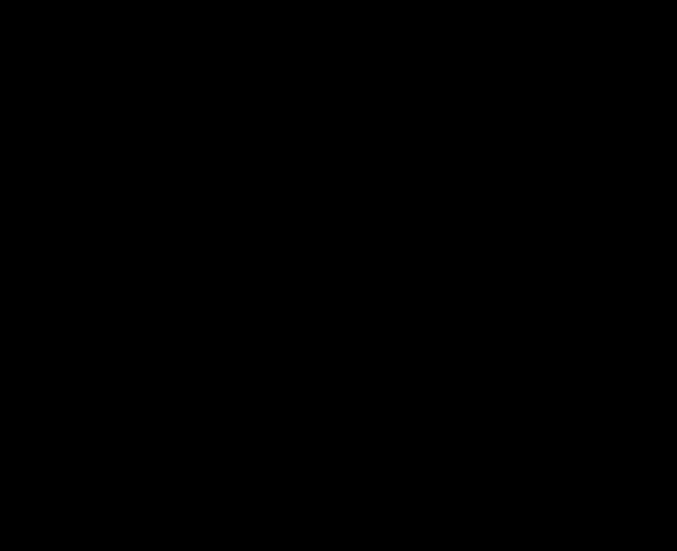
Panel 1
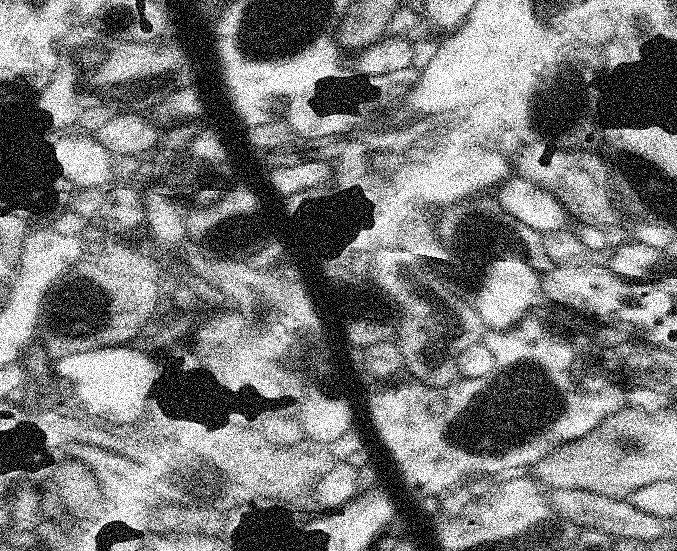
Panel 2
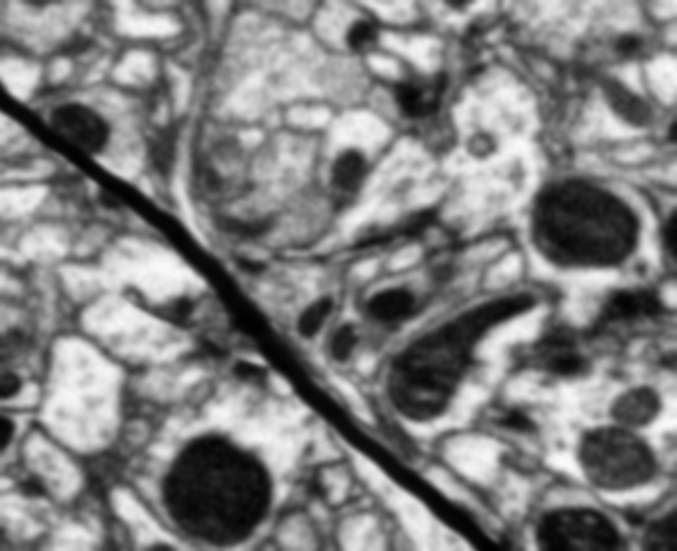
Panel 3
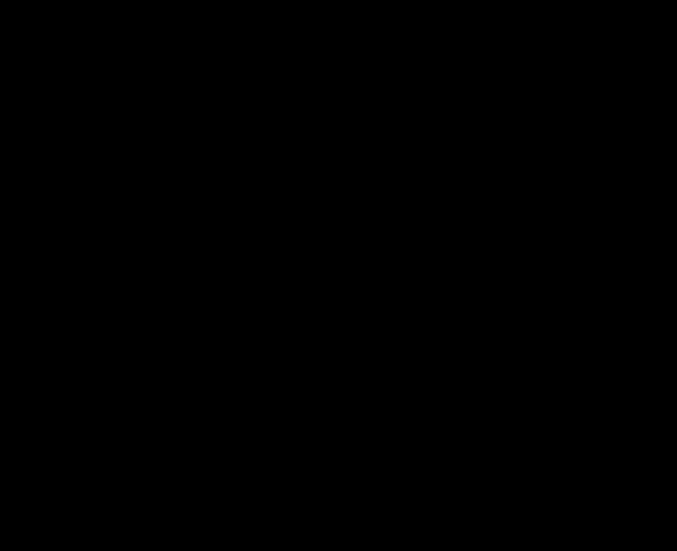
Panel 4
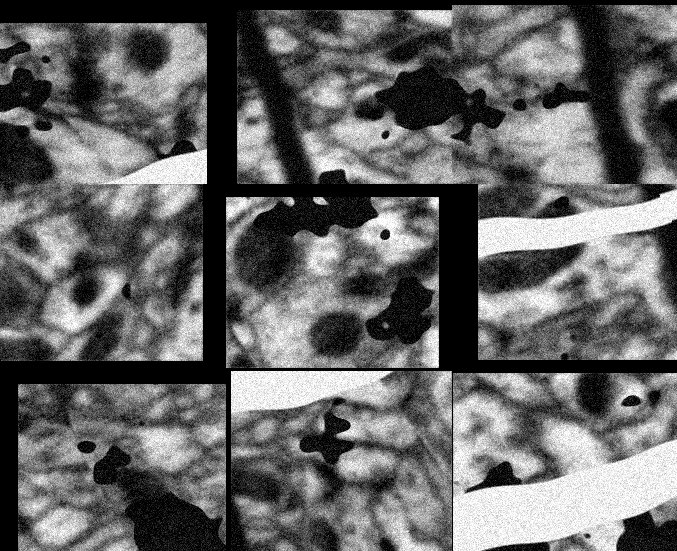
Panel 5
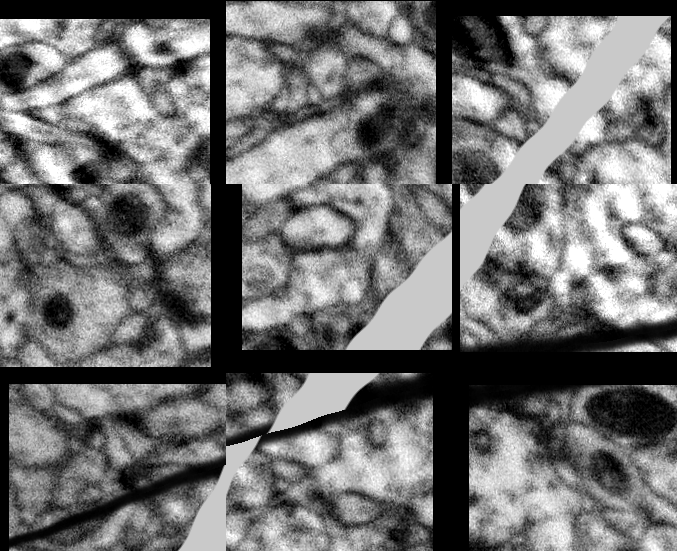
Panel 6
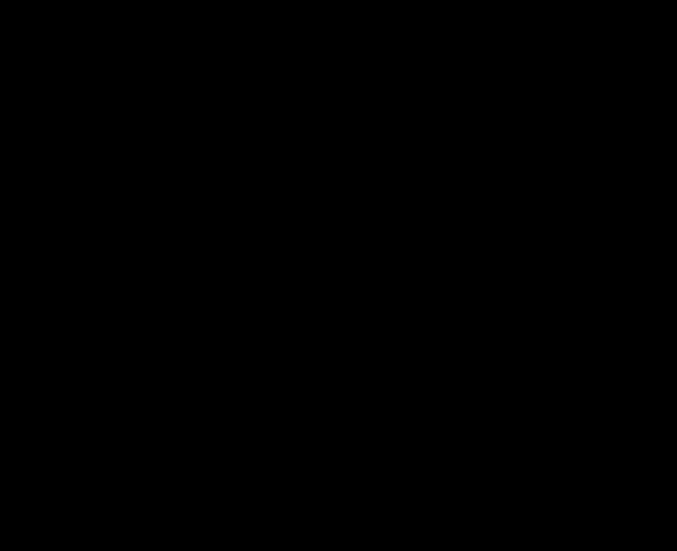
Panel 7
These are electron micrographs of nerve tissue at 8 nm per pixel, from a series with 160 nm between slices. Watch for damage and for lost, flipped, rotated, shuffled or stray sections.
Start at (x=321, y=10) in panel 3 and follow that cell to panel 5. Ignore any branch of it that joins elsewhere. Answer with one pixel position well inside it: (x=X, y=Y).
(x=441, y=170)

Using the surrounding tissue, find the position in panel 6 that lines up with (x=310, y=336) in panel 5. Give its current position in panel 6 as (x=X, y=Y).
(x=66, y=312)

